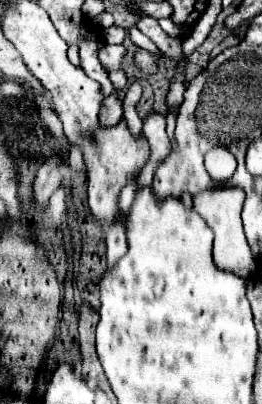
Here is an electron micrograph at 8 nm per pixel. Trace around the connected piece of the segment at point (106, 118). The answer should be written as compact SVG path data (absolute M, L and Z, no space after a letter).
M110 95L102 101L102 109L100 109L100 123L106 127L116 125L122 119L122 101L116 99L116 95Z

